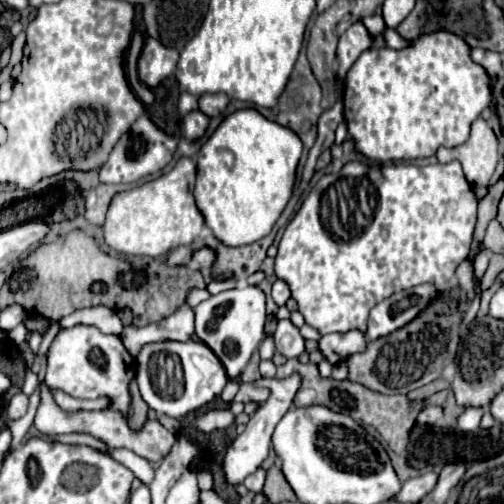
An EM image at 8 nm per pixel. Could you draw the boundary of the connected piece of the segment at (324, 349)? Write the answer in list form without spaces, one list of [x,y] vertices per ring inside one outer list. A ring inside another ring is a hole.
[[[348,331],[348,333],[328,333],[318,339],[320,353],[334,365],[340,359],[346,359],[348,355],[354,355],[358,351],[364,351],[366,339],[360,331]]]

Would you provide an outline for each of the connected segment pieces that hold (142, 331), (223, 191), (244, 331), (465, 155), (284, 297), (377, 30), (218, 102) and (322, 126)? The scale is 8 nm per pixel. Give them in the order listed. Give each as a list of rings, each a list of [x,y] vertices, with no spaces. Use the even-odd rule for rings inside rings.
[[[180,307],[166,319],[146,325],[146,327],[136,327],[134,339],[140,345],[158,341],[158,339],[176,339],[176,341],[188,341],[194,333],[194,311]]]
[[[240,109],[220,123],[220,127],[198,153],[198,179],[194,187],[196,205],[204,215],[206,225],[212,229],[214,237],[220,243],[228,247],[250,245],[272,231],[274,223],[278,221],[286,203],[292,197],[300,153],[300,137],[294,131],[288,131],[288,127],[268,121],[256,109]]]
[[[236,287],[232,291],[218,293],[206,301],[202,301],[196,309],[196,335],[204,341],[222,361],[230,379],[238,379],[240,371],[250,361],[252,353],[260,345],[264,337],[266,323],[266,303],[264,293],[258,287]]]
[[[478,117],[472,123],[466,143],[452,149],[440,147],[436,155],[440,163],[458,161],[470,185],[488,185],[498,163],[498,141],[492,127],[482,117]]]
[[[276,281],[274,283],[274,287],[272,287],[272,299],[274,299],[274,303],[278,307],[286,305],[286,301],[290,299],[290,289],[288,289],[288,285],[284,281]]]
[[[380,15],[366,17],[362,23],[364,23],[364,27],[368,29],[368,33],[372,35],[372,39],[376,39],[376,37],[382,33],[382,29],[384,29],[384,27],[382,27],[382,17],[380,17]]]
[[[202,95],[200,99],[200,111],[206,115],[206,117],[216,117],[220,113],[226,111],[230,99],[226,95]]]
[[[342,105],[332,107],[332,109],[328,109],[328,111],[322,113],[322,117],[320,117],[320,121],[318,121],[318,139],[316,139],[314,147],[310,149],[306,167],[304,167],[304,171],[302,171],[302,181],[310,181],[310,179],[314,177],[316,159],[318,159],[318,155],[320,155],[324,149],[332,147],[332,143],[334,143],[334,131],[336,131],[336,127],[338,127],[340,121],[342,121]]]

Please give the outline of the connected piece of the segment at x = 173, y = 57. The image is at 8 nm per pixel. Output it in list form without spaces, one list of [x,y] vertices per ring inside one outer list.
[[[148,37],[144,49],[138,59],[138,75],[140,81],[148,87],[156,87],[162,79],[166,79],[178,63],[178,51],[164,47],[160,41]]]

